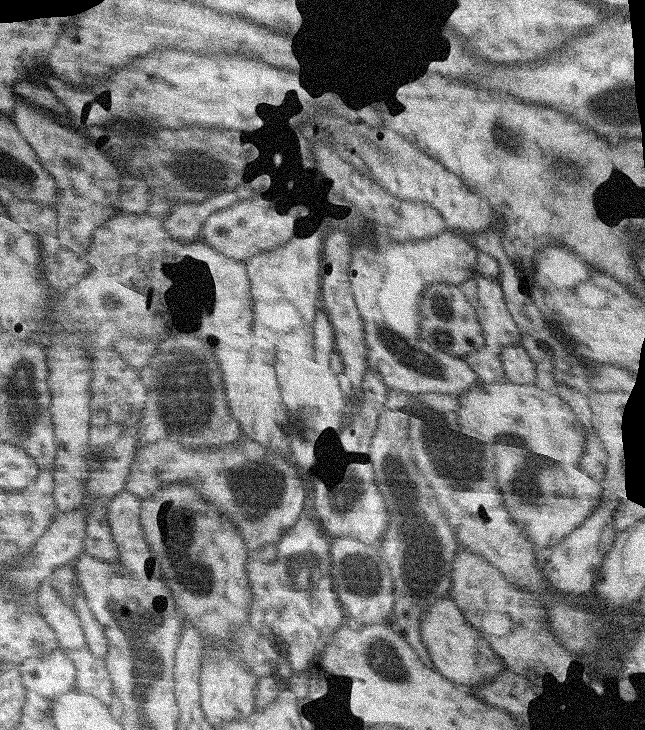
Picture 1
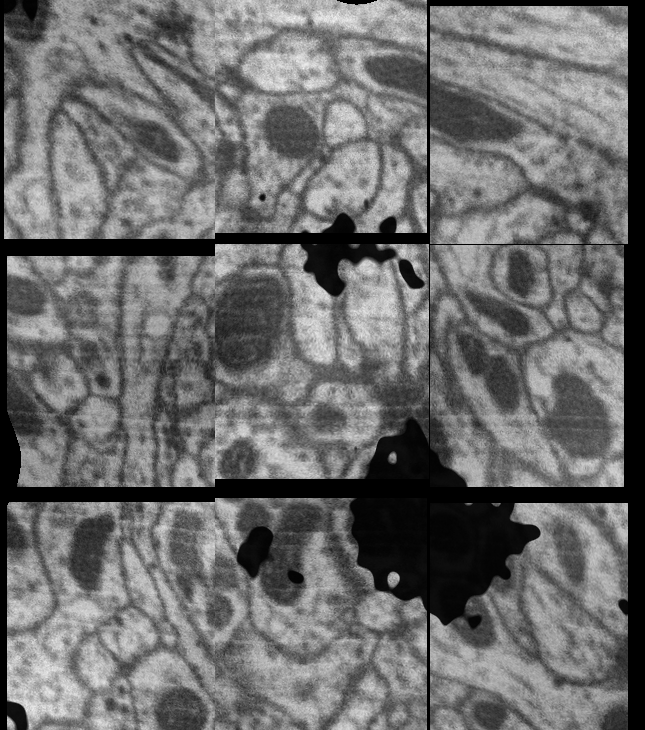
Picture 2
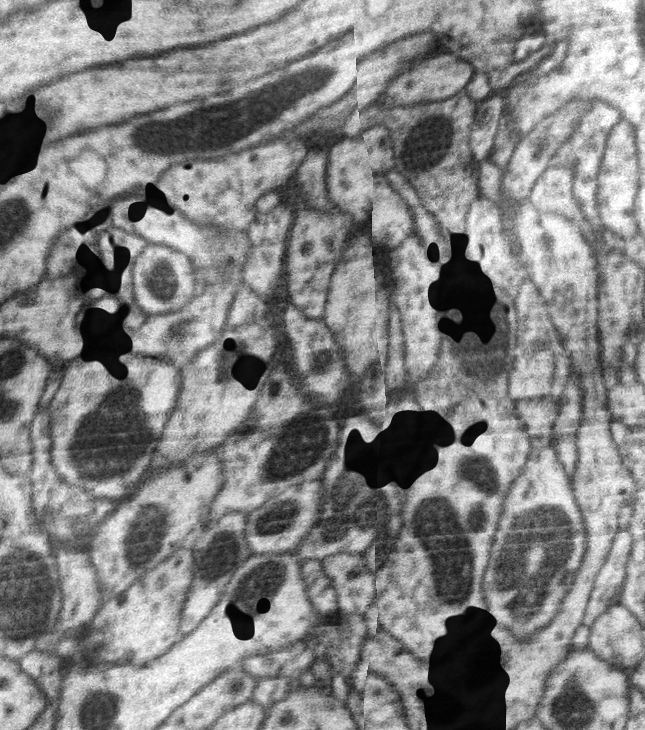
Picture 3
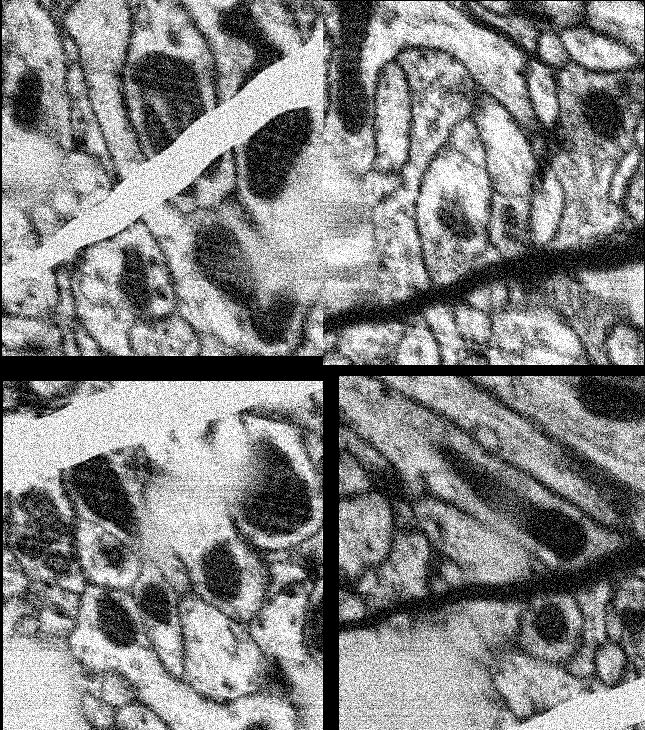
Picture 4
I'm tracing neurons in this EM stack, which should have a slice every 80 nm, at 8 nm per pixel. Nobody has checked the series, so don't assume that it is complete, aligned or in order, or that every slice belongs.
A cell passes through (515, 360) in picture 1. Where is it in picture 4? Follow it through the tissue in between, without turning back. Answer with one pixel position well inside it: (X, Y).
(611, 664)

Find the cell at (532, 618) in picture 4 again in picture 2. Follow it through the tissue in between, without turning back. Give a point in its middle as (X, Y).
(520, 271)

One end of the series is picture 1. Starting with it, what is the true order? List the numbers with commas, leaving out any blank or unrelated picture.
1, 2, 3, 4

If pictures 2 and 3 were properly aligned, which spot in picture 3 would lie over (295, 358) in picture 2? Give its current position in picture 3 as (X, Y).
(438, 380)

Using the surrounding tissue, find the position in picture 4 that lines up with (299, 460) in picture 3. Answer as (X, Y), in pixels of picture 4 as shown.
(94, 497)

